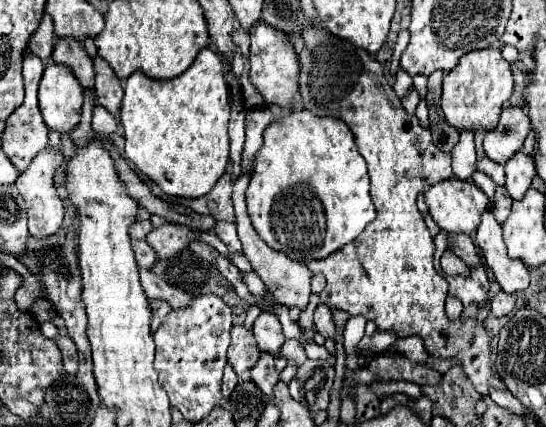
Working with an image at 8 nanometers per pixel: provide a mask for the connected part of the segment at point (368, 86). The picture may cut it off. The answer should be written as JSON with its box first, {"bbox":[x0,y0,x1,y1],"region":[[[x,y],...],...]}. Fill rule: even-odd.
{"bbox":[299,22,503,394],"region":[[[305,22],[305,28],[299,34],[301,42],[305,44],[299,60],[301,60],[301,72],[299,72],[299,88],[301,88],[301,102],[305,102],[305,108],[311,110],[317,116],[325,116],[325,112],[335,112],[339,118],[347,122],[351,132],[355,134],[357,146],[361,156],[365,158],[369,166],[369,178],[371,178],[371,198],[377,206],[377,218],[347,246],[343,246],[339,252],[333,252],[327,258],[305,262],[311,272],[325,274],[326,286],[319,294],[319,300],[331,308],[341,308],[347,314],[363,314],[367,320],[373,320],[379,330],[391,330],[395,328],[399,336],[419,334],[425,340],[425,348],[429,354],[439,358],[459,358],[465,374],[473,380],[473,386],[479,394],[487,394],[489,386],[503,388],[503,382],[493,376],[489,366],[489,336],[481,324],[475,322],[475,318],[469,320],[447,320],[445,316],[445,298],[447,298],[447,282],[441,278],[433,268],[433,238],[425,226],[425,220],[421,212],[417,210],[417,194],[425,190],[427,186],[451,178],[451,154],[441,152],[433,140],[429,128],[421,126],[419,118],[415,114],[409,114],[401,102],[395,90],[389,86],[383,64],[369,56],[369,52],[353,46],[347,40],[339,40],[339,36],[331,36],[331,32],[325,32],[321,24],[309,24]]]}

